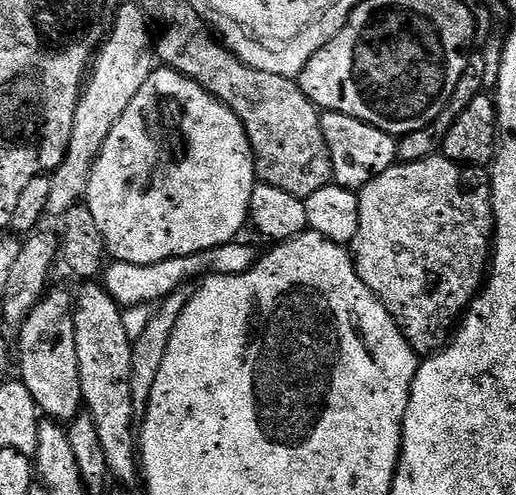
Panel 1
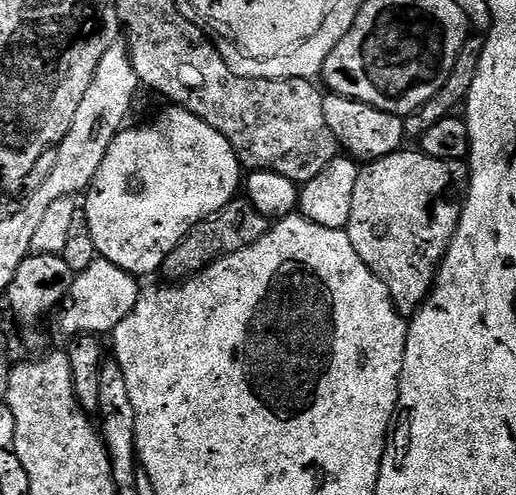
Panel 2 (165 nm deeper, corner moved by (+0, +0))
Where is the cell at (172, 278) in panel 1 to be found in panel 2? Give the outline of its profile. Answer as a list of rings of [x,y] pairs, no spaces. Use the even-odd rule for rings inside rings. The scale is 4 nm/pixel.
[[[97,258],[86,266],[86,270],[75,273],[62,307],[55,313],[56,328],[65,338],[77,336],[96,336],[110,334],[134,310],[138,302],[142,284],[137,277],[132,276],[122,266],[114,266],[114,262]]]

